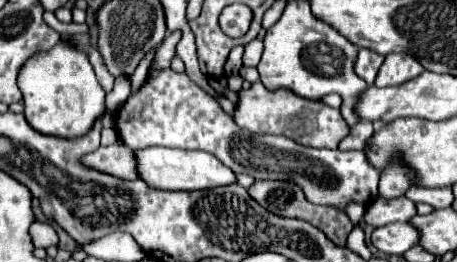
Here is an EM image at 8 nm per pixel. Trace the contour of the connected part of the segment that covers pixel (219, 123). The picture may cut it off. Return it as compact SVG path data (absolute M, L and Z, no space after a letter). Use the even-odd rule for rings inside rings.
M149 67L149 73L139 87L139 91L131 93L127 101L119 107L115 115L115 131L119 139L131 147L133 151L145 149L145 147L179 147L179 149L201 149L215 153L221 163L227 163L233 173L247 173L255 179L285 179L301 185L305 191L305 197L315 205L337 205L345 207L349 201L359 201L361 205L373 201L377 197L377 175L379 171L367 161L365 151L339 151L339 149L313 149L295 143L289 137L283 135L257 135L243 127L239 127L217 103L215 97L211 97L207 91L203 91L197 83L193 83L187 73L177 73L173 69L153 69Z

